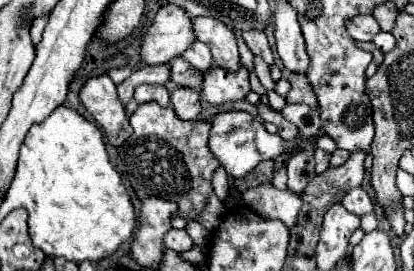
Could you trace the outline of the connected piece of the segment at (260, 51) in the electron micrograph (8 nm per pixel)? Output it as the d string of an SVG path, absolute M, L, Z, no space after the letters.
M246 31L242 37L244 37L248 49L252 51L252 55L258 55L258 57L262 57L268 65L274 65L274 55L272 55L272 49L270 49L268 39L266 39L264 33Z

